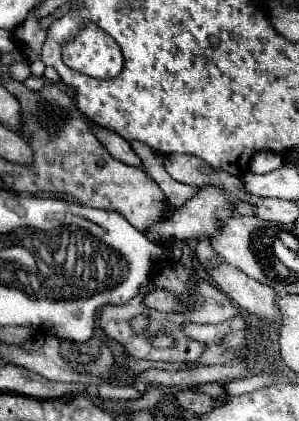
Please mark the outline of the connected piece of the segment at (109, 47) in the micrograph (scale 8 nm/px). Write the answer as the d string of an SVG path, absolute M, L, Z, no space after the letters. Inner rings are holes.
M92 23L62 47L62 59L74 71L104 79L120 75L124 65L118 43Z

